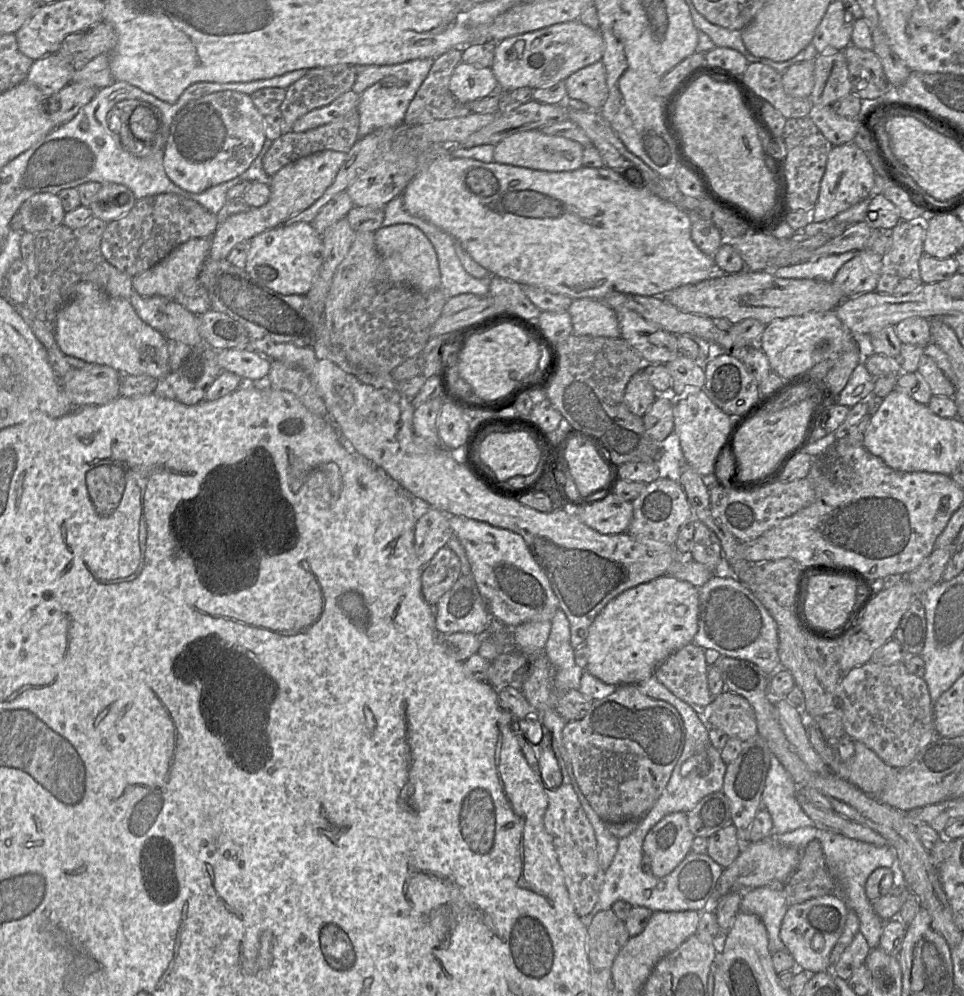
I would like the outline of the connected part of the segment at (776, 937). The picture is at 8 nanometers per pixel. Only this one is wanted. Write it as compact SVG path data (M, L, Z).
M759 887L743 892L740 911L757 915L768 934L768 948L773 955L786 950L780 929L788 909L783 887Z

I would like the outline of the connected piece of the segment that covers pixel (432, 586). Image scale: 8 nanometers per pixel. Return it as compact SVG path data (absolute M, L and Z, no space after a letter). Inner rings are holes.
M443 546L424 567L421 575L421 591L425 601L434 607L460 575L458 556L448 546Z

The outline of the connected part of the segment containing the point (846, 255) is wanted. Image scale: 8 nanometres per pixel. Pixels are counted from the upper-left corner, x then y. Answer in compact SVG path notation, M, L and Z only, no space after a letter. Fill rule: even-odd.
M847 251L841 254L821 257L815 261L781 267L774 271L774 276L778 278L815 279L832 282L842 265L854 258L858 252L860 251Z

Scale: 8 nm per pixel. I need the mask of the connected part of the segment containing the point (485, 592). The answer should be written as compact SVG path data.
M449 516L449 524L453 536L464 547L475 583L494 619L510 628L530 621L552 620L559 609L558 599L521 535L464 516Z

